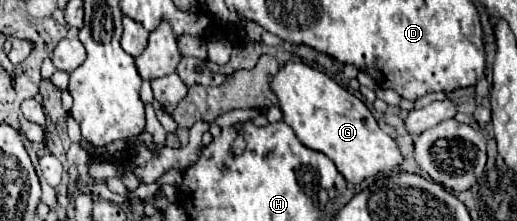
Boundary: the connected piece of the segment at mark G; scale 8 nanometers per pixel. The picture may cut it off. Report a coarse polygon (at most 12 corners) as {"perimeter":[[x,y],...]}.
{"perimeter":[[302,61],[272,89],[284,123],[348,183],[402,163],[370,109]]}

